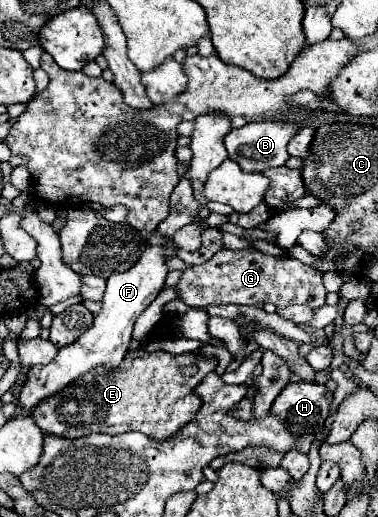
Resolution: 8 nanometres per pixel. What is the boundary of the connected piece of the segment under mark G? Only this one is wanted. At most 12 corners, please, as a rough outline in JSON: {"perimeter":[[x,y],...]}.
{"perimeter":[[221,248],[177,284],[187,306],[321,308],[321,272]]}

